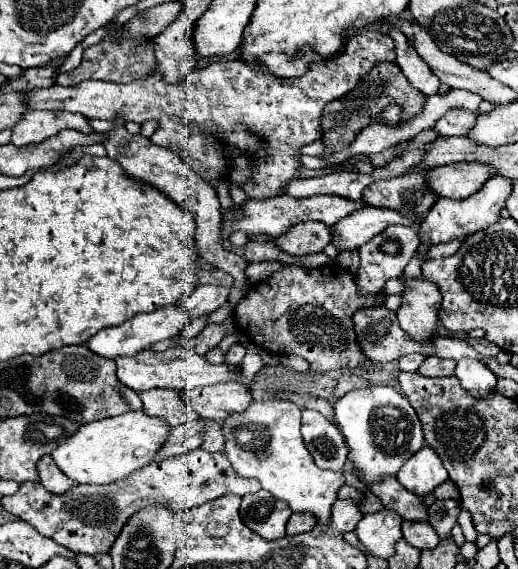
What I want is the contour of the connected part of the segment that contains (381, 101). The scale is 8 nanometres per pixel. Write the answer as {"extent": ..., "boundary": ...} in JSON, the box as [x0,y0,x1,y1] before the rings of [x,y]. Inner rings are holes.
{"extent":[322,63,424,155],"boundary":[[[378,63],[362,79],[360,87],[354,87],[354,91],[350,91],[342,99],[336,99],[324,107],[324,115],[322,115],[322,129],[324,129],[324,143],[326,143],[324,155],[340,151],[342,147],[348,147],[354,141],[354,137],[360,133],[360,129],[376,123],[376,117],[390,103],[402,105],[402,119],[408,121],[410,117],[414,117],[416,113],[422,111],[424,95],[408,83],[408,79],[404,77],[404,73],[400,71],[400,67],[396,63]]]}

